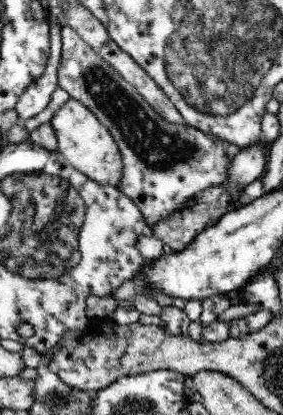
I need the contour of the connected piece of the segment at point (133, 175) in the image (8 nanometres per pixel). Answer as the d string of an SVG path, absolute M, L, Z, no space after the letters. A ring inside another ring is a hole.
M63 25L61 30L61 42L62 50L59 58L58 64L58 86L68 93L70 98L78 100L83 103L93 114L109 129L109 133L115 139L119 151L121 151L121 159L123 159L123 178L119 182L119 188L121 193L124 193L131 201L139 208L142 213L146 224L153 228L161 218L165 216L171 216L173 212L179 212L181 208L185 208L189 204L189 200L193 200L193 197L199 196L203 189L206 189L211 185L218 185L219 183L224 183L228 179L228 174L226 170L228 164L230 163L229 157L223 149L223 141L218 138L214 138L209 133L205 133L201 130L197 130L187 124L173 124L172 122L167 122L142 96L137 92L137 89L130 83L127 82L118 72L115 70L104 58L101 58L92 48L87 44L80 36L71 28L70 26Z

